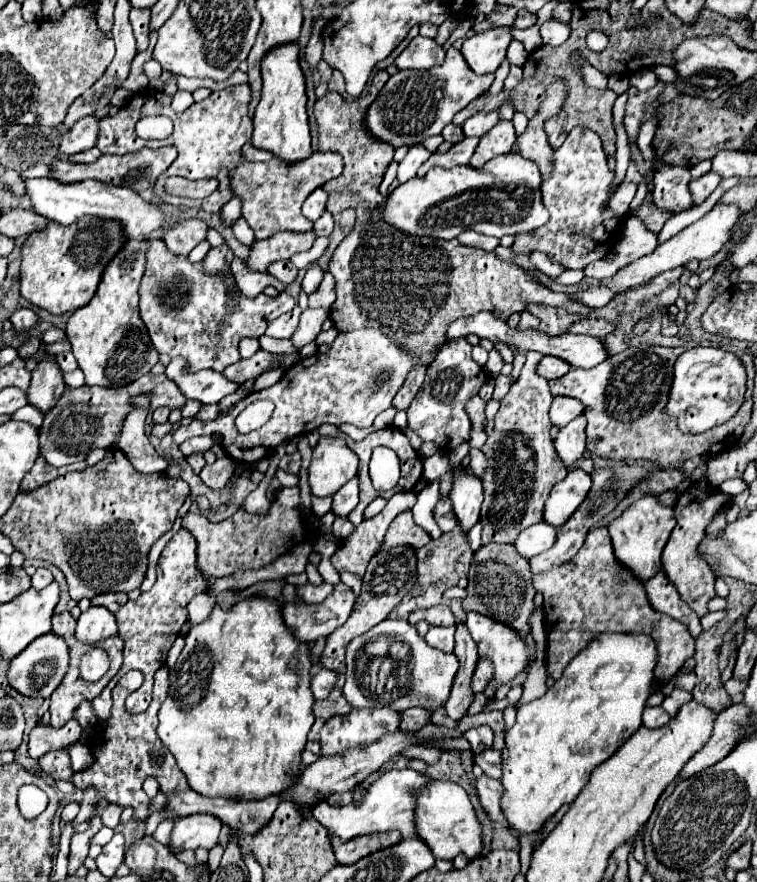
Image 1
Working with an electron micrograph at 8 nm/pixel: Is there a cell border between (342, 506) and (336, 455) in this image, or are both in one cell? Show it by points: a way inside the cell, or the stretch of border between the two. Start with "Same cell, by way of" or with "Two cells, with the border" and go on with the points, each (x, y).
Two cells, with the border (333, 497), (337, 493), (337, 490), (341, 489), (341, 486), (344, 486), (349, 480), (351, 480), (351, 478), (354, 478), (357, 475)

